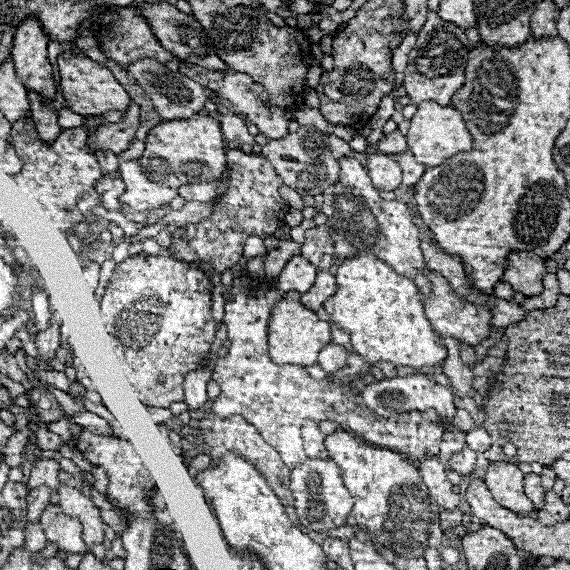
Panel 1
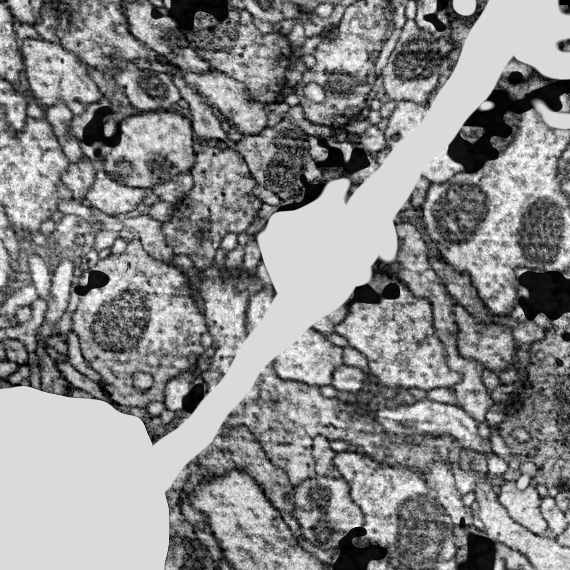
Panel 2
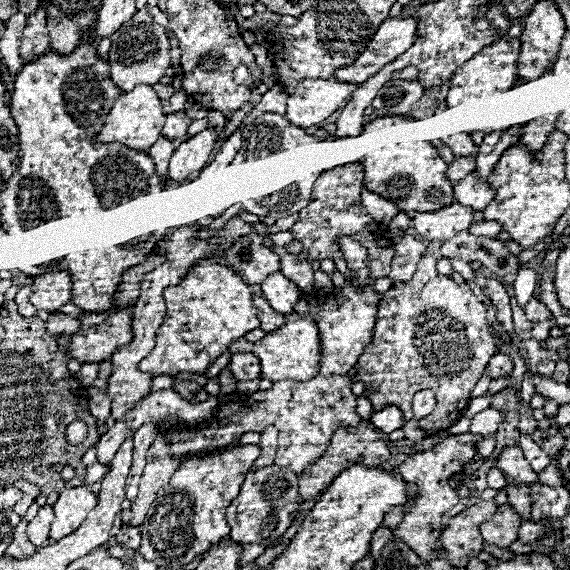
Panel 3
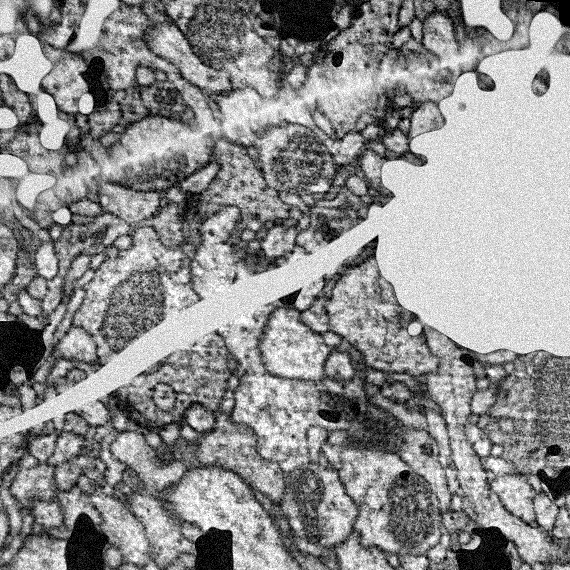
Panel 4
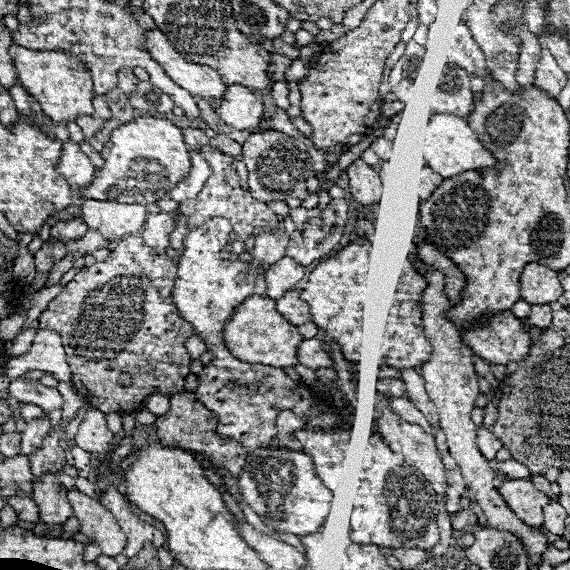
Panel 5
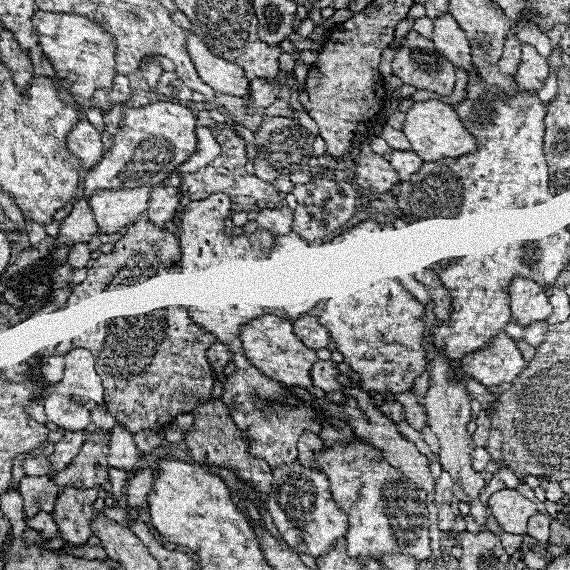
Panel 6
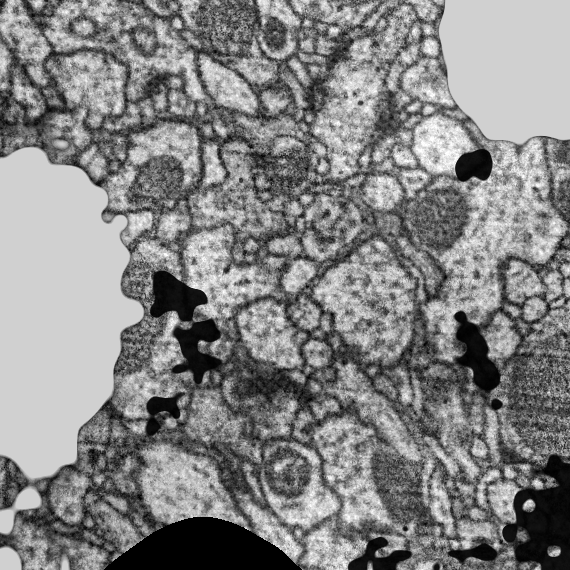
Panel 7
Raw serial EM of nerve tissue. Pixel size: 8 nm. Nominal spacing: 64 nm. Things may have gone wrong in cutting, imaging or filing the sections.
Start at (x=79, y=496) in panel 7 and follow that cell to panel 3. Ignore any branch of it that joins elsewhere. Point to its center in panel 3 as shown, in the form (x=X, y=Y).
(x=500, y=532)

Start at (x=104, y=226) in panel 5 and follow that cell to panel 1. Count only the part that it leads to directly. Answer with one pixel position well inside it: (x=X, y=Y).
(x=143, y=195)

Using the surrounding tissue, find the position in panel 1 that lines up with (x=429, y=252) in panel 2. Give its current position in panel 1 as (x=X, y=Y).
(x=417, y=232)

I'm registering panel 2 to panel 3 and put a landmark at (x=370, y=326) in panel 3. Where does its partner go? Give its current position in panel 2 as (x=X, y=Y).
(x=196, y=300)

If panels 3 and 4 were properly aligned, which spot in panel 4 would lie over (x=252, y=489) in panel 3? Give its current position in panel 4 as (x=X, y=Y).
(x=332, y=489)

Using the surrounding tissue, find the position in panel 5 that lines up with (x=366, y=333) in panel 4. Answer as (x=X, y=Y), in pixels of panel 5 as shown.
(x=344, y=322)

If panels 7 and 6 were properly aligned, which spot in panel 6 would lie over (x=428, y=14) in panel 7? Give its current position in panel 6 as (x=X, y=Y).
(x=423, y=0)

